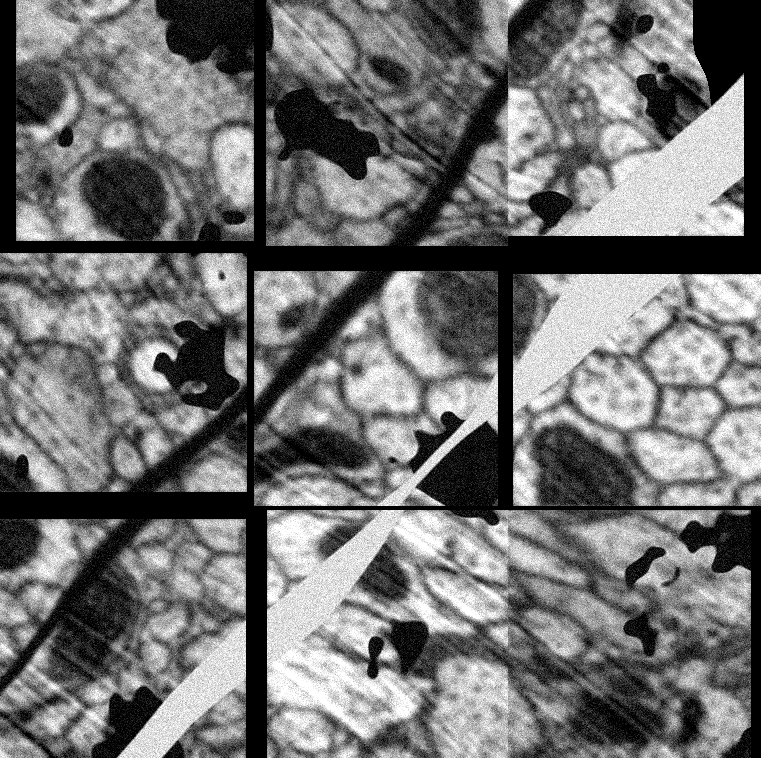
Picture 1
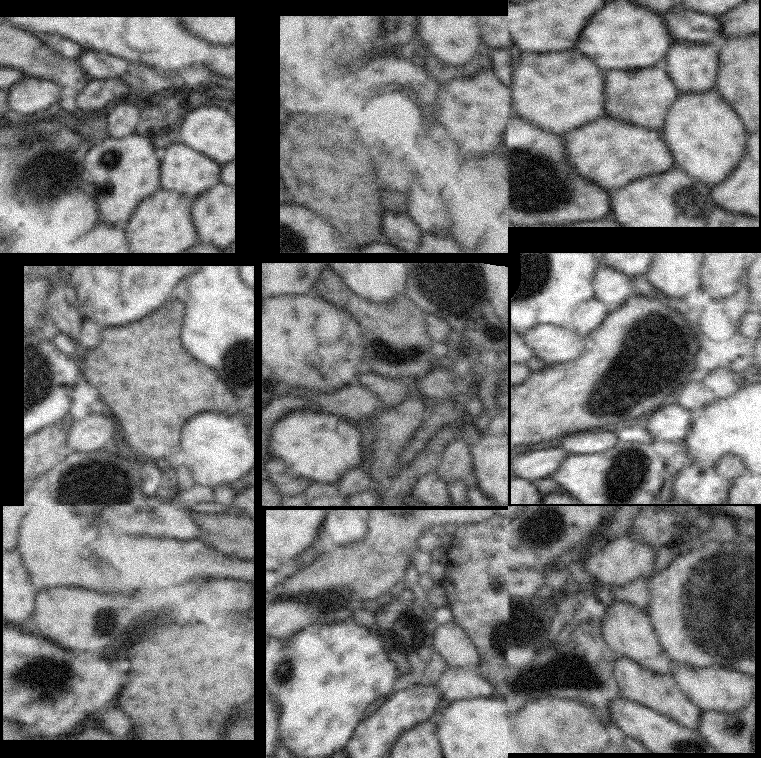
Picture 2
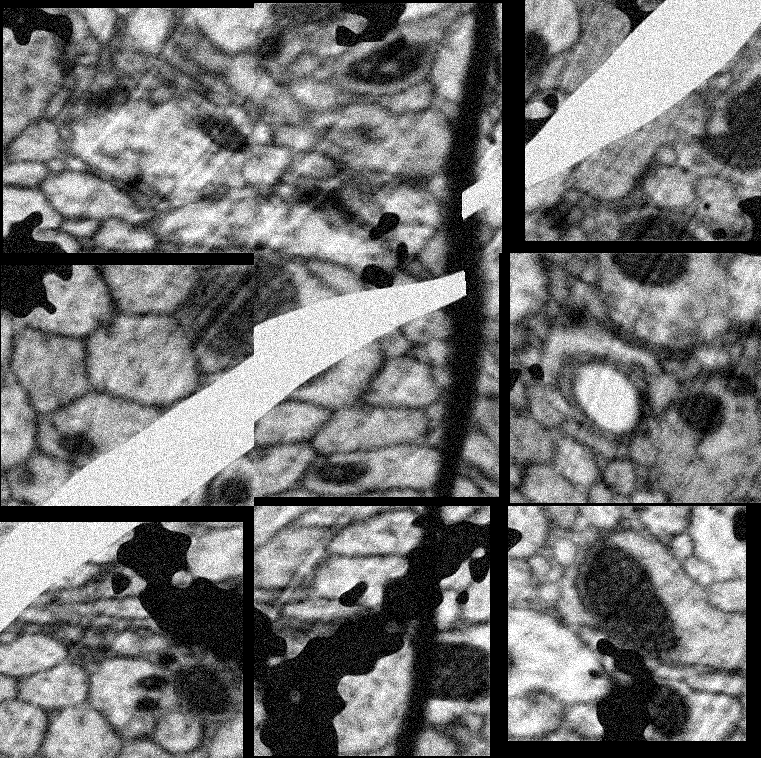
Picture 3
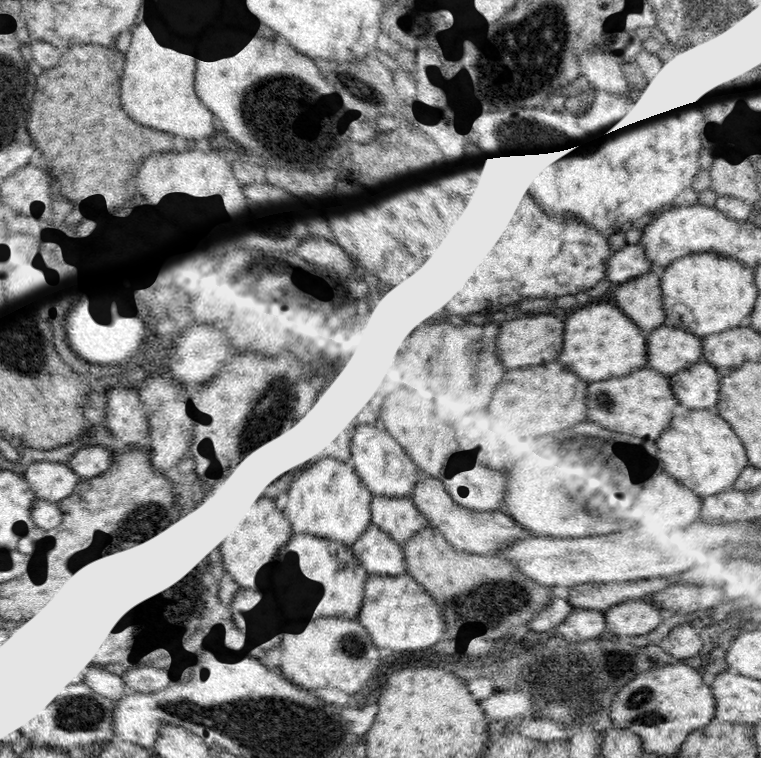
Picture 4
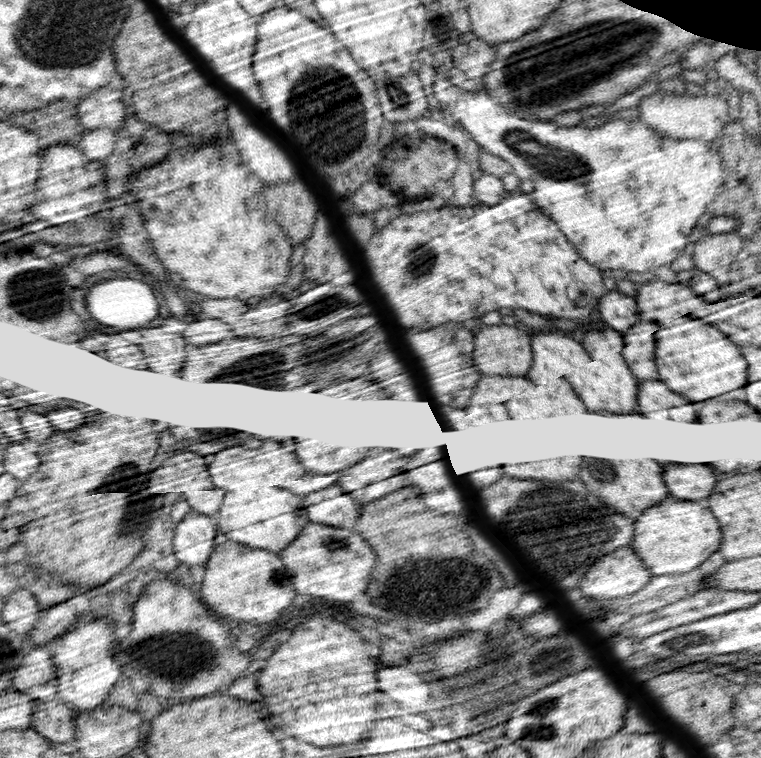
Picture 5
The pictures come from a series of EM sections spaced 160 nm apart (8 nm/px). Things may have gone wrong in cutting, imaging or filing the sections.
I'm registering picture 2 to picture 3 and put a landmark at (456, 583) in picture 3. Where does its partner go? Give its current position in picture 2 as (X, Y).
(36, 575)

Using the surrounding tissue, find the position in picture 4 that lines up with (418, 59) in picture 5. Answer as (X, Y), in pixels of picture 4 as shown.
(381, 44)

